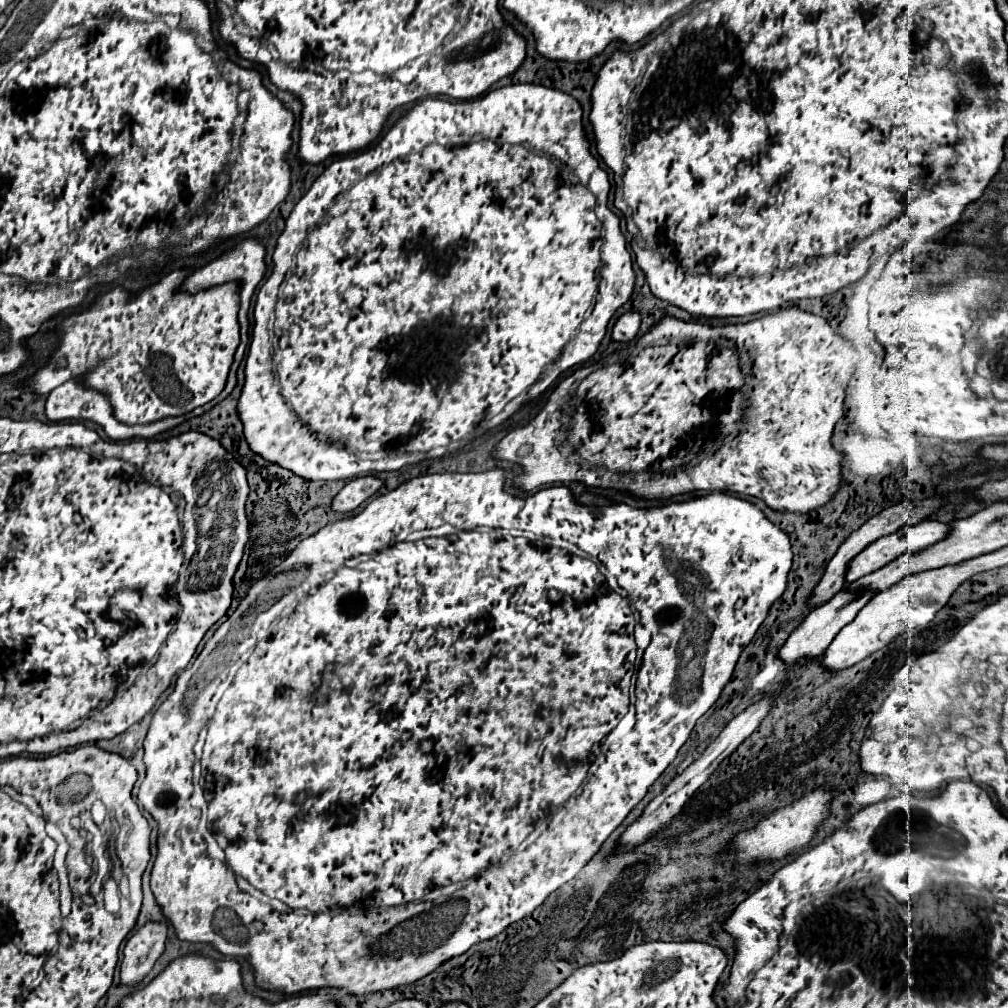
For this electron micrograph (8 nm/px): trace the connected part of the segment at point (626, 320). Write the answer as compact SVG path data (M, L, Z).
M635 311L623 313L617 319L615 327L613 327L613 341L617 341L617 343L629 343L631 339L635 339L635 335L639 331L639 325L641 325L639 313L635 313Z

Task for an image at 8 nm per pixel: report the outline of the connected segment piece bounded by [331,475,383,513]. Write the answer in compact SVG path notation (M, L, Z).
M365 475L347 481L347 485L335 495L331 501L331 511L335 513L349 513L355 511L363 501L367 501L383 483L377 477Z

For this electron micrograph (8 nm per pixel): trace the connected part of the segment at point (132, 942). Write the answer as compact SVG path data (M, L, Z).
M147 923L127 941L121 963L121 985L137 987L151 973L155 961L165 949L165 937L165 923Z

